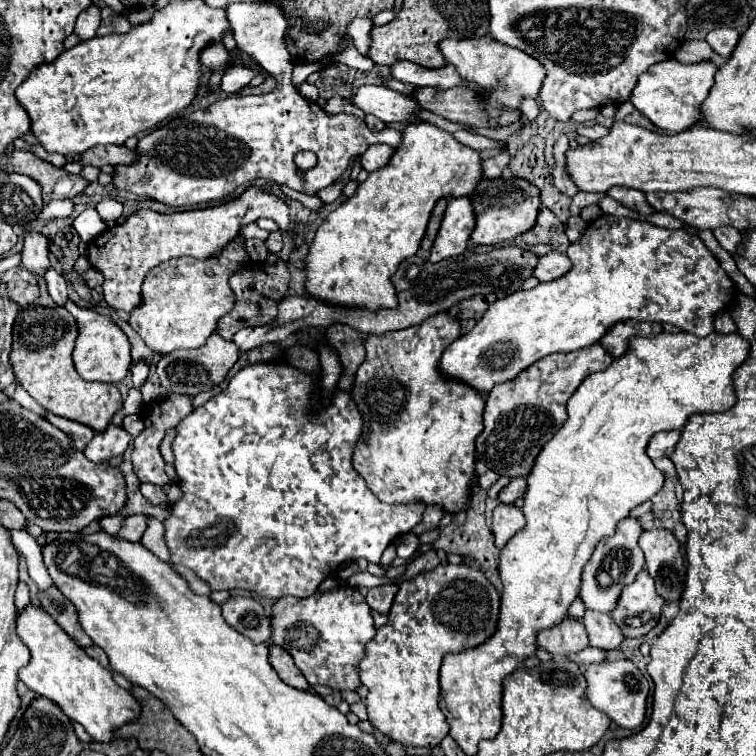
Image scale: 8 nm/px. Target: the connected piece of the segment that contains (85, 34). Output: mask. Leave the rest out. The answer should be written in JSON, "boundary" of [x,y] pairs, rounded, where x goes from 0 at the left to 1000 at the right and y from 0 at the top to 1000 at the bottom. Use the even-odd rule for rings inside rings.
{"boundary":[[[119,8],[119,11],[114,11],[114,13],[103,21],[98,42],[101,42],[108,53],[116,53],[116,50],[124,50],[130,34],[132,34],[132,13],[130,13],[130,8]]]}

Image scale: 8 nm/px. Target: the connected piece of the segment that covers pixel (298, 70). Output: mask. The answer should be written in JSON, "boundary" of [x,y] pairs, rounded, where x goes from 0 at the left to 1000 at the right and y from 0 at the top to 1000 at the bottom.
{"boundary":[[[410,82],[410,85],[392,85],[386,93],[386,111],[399,111],[413,95],[421,95],[426,90],[426,82]]]}

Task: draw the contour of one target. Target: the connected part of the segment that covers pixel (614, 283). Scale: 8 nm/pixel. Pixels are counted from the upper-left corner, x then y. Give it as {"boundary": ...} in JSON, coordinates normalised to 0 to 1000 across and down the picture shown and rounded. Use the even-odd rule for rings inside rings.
{"boundary":[[[796,283],[778,296],[770,315],[749,331],[749,339],[754,341],[757,354],[743,368],[714,373],[704,384],[685,384],[667,397],[648,402],[630,431],[587,463],[582,476],[585,492],[632,513],[638,521],[646,521],[651,511],[677,503],[683,495],[725,468],[759,466],[794,452],[812,429],[825,423],[884,426],[905,439],[931,447],[944,439],[944,418],[960,407],[971,392],[971,373],[955,357],[947,339],[921,310],[913,310],[905,302],[884,304],[854,291],[847,294]]]}

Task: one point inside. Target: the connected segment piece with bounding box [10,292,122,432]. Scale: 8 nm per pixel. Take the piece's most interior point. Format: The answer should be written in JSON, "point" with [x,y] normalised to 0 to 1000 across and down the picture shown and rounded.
{"point":[58,440]}

